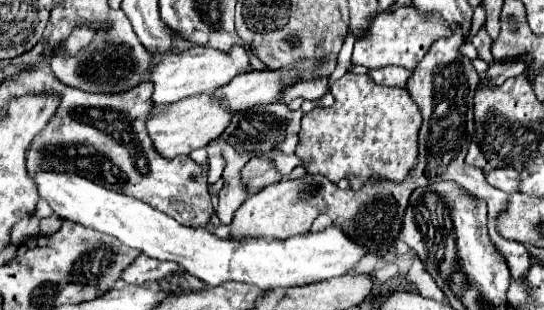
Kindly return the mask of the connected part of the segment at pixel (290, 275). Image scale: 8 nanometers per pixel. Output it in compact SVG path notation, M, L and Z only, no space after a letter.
M37 170L33 176L37 192L49 202L51 210L71 222L79 222L87 228L115 236L129 248L137 248L157 260L177 262L185 272L201 278L209 286L221 286L223 282L245 282L259 290L273 290L285 286L305 286L309 282L321 282L333 276L345 274L353 268L367 250L347 238L337 226L329 226L323 232L311 232L293 236L287 240L273 238L243 238L221 240L207 228L183 226L171 216L145 206L137 198L113 192L93 180L87 180L69 172Z

